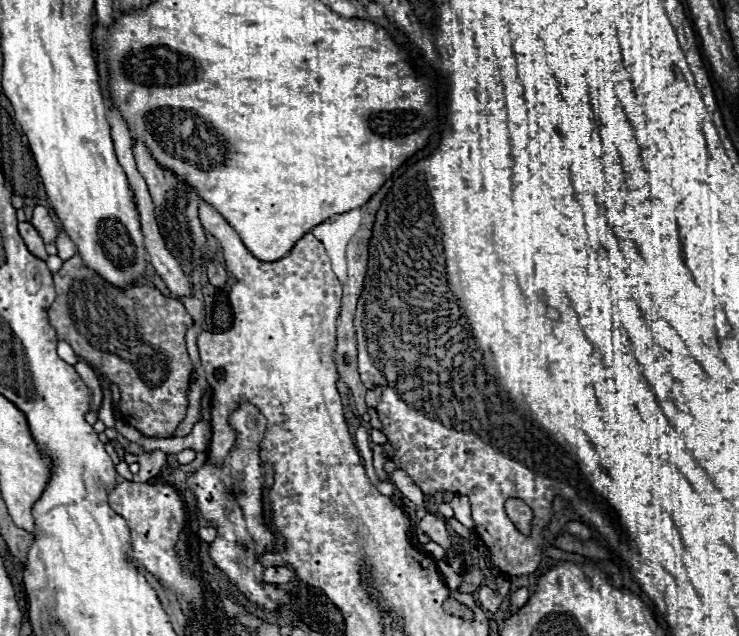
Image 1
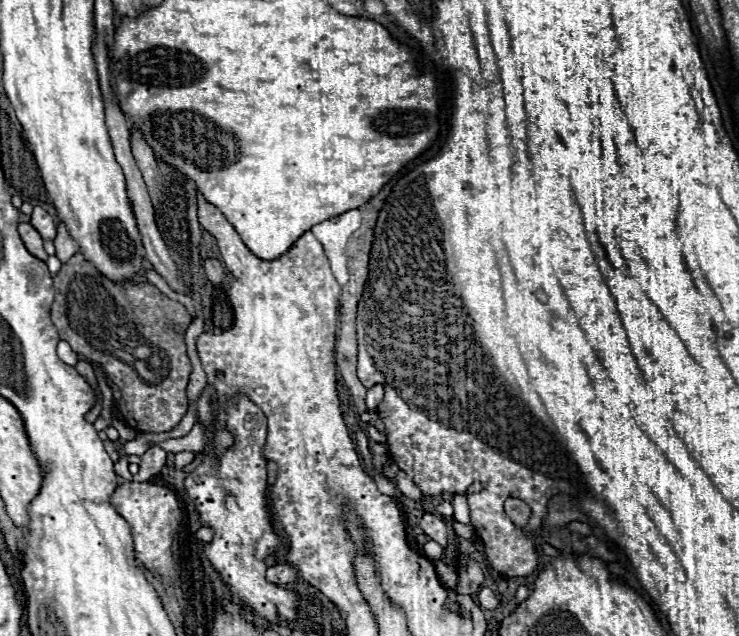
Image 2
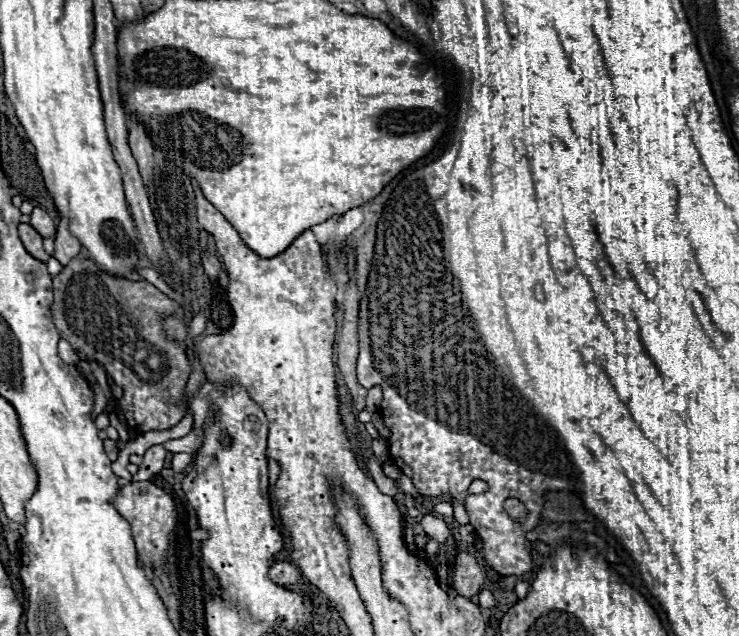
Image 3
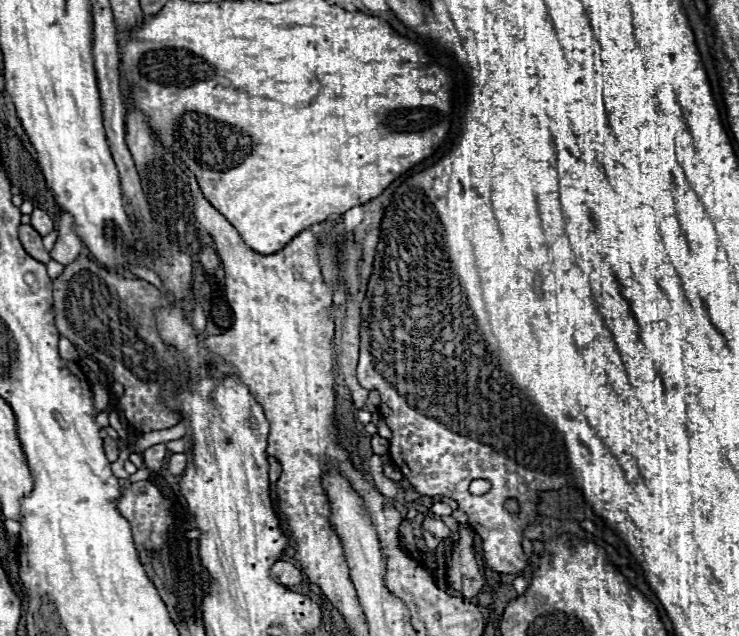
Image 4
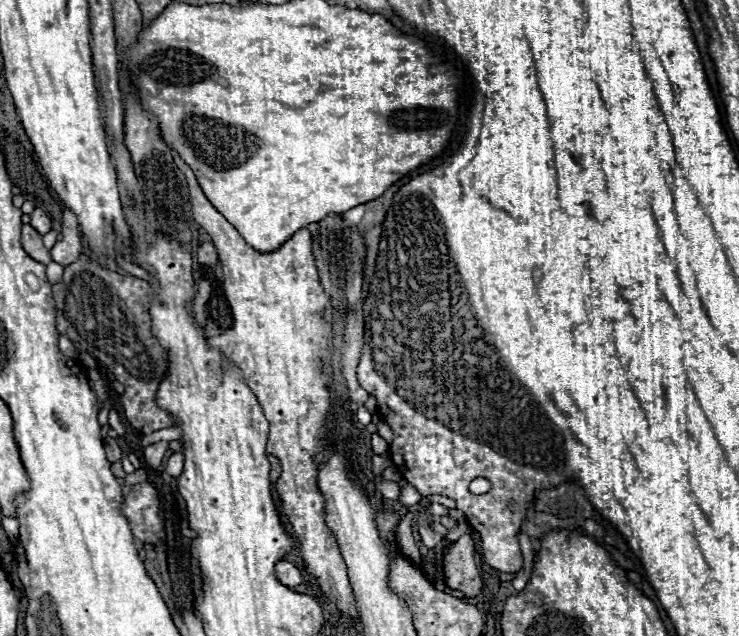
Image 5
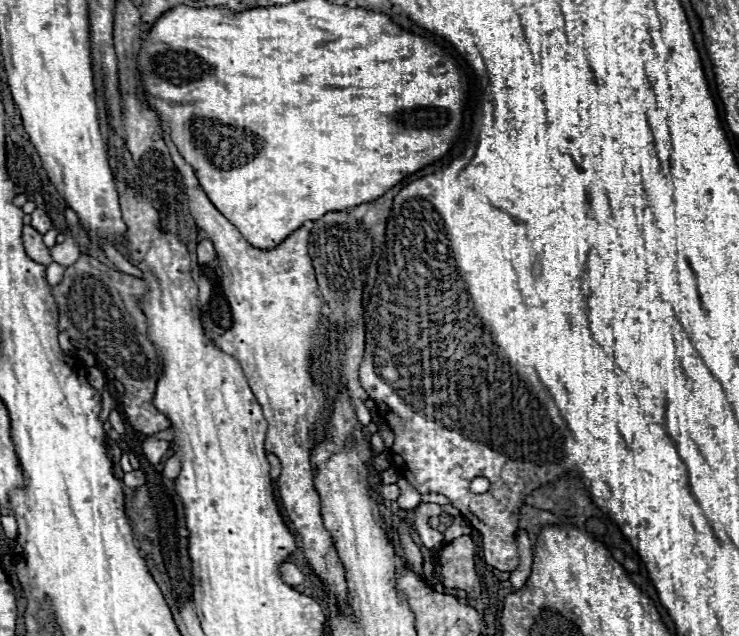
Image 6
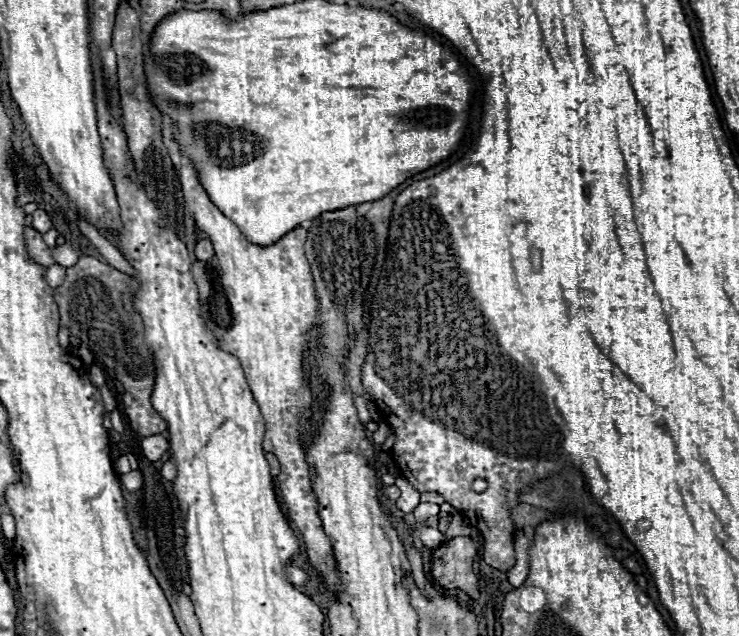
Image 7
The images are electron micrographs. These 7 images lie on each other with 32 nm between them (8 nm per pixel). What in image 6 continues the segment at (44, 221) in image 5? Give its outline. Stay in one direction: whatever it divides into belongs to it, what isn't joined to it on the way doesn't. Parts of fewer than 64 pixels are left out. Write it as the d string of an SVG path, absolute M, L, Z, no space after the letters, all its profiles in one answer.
M34 210L32 212L32 228L36 228L40 234L46 234L50 228L52 228L52 222L50 222L50 218L46 216L46 212L44 210Z

